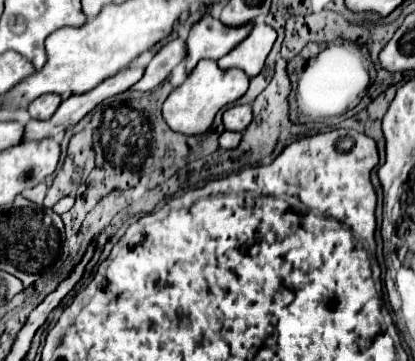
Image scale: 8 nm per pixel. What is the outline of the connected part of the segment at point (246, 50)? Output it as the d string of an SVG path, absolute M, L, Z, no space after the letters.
M258 21L252 29L252 33L242 41L238 43L228 55L224 55L222 59L218 59L218 65L222 69L242 69L248 77L256 77L262 67L264 67L264 61L276 41L276 31L266 25L264 21Z

